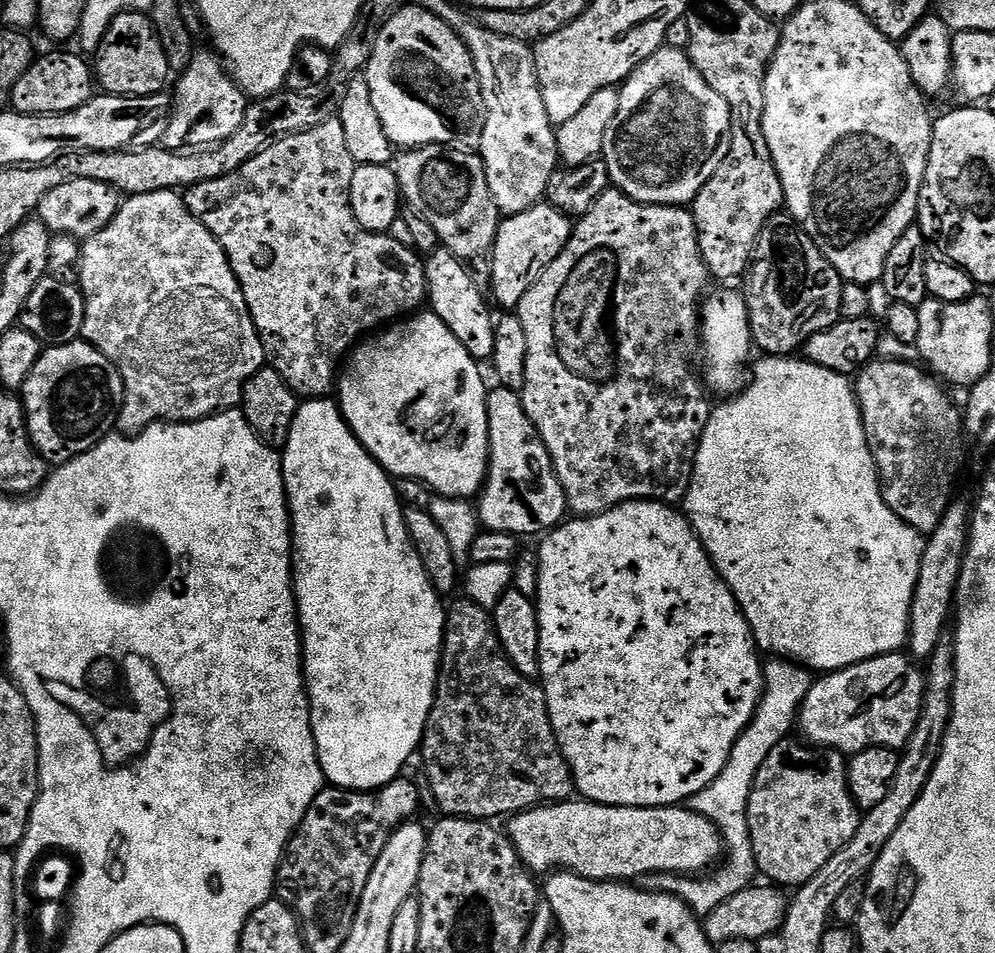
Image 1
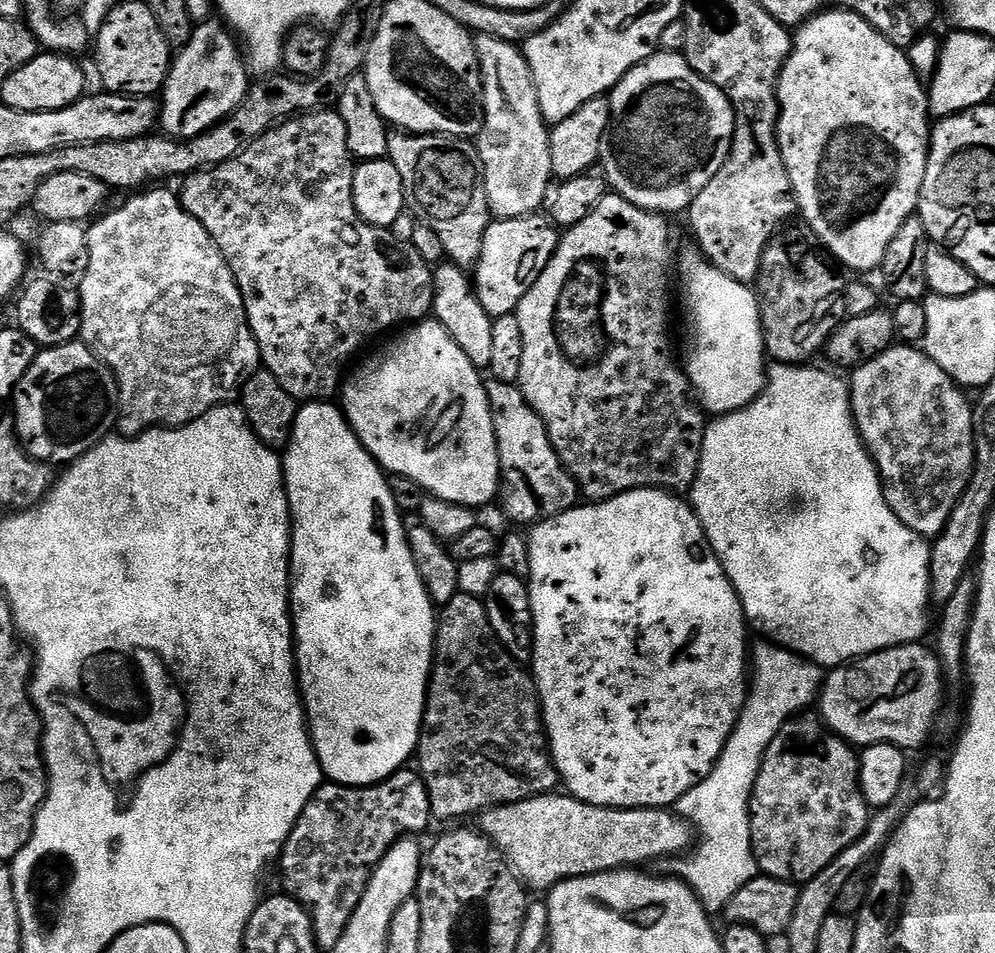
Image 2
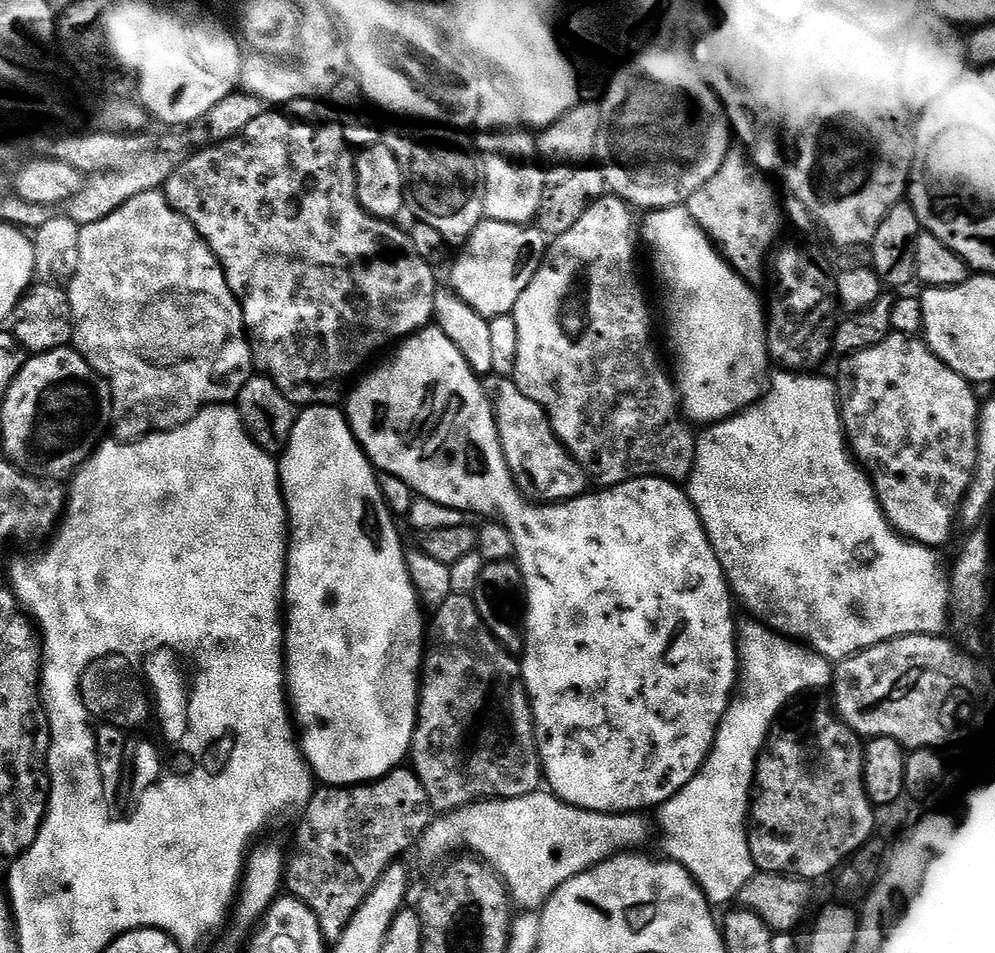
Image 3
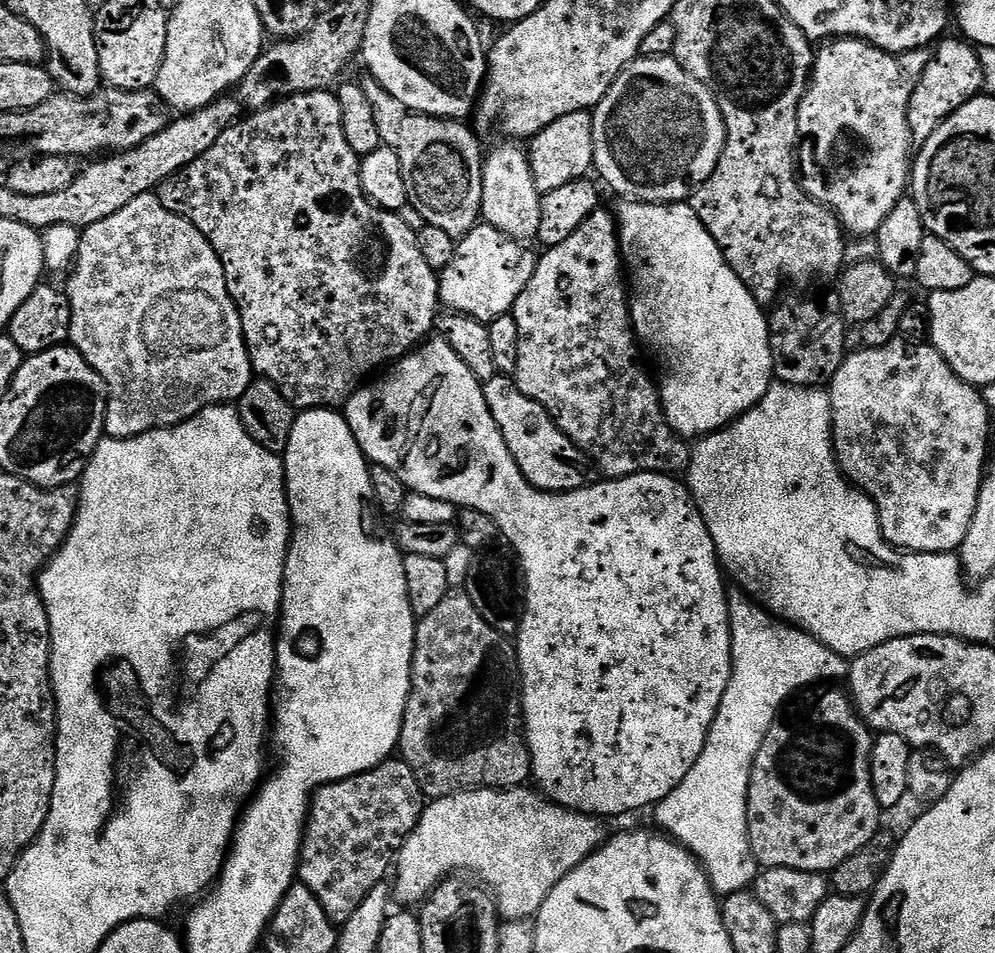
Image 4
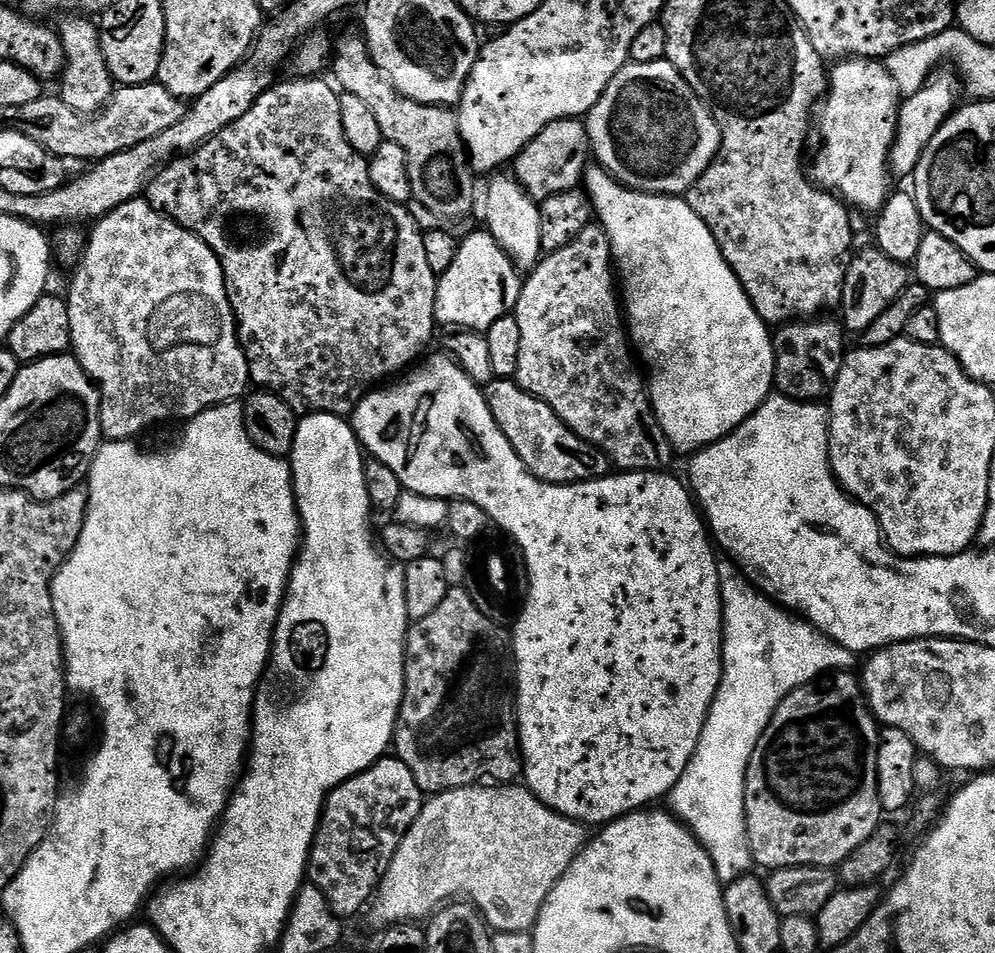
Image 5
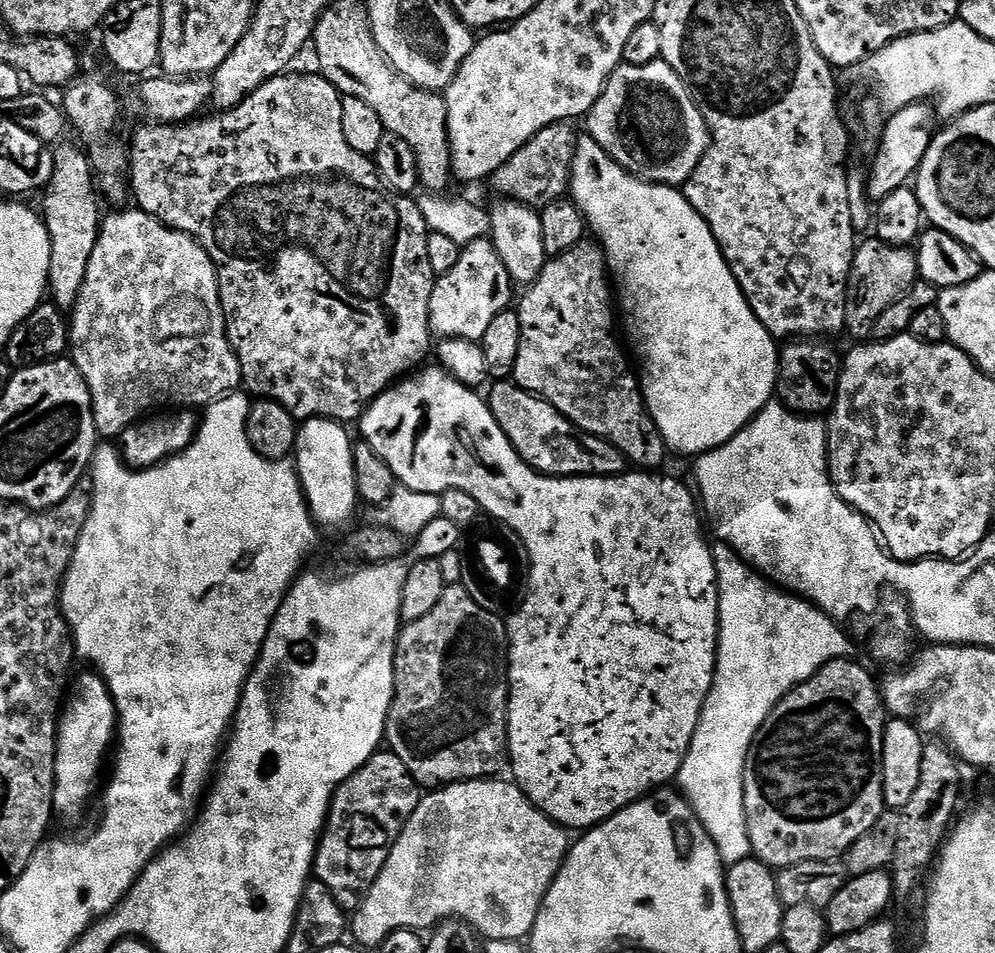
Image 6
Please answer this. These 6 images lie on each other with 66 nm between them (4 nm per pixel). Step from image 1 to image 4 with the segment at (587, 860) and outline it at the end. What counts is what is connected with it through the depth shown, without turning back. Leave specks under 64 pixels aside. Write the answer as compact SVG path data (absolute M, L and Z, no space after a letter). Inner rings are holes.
M475 788L473 792L431 801L394 861L395 903L419 905L431 896L437 884L453 874L473 872L485 880L501 921L531 921L550 890L604 845L606 833L597 817L563 808L530 789Z

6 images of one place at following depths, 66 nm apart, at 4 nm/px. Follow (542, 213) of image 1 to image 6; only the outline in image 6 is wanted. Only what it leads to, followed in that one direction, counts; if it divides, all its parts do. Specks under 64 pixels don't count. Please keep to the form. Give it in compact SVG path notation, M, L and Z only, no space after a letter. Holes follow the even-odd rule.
M485 238L475 240L472 244L463 245L458 266L450 270L450 274L439 277L433 283L430 294L430 314L428 315L428 326L432 329L433 337L453 340L462 338L463 340L483 341L486 330L498 314L509 311L512 300L514 285L506 266L502 266L502 258L498 258L498 250L492 244L491 239Z

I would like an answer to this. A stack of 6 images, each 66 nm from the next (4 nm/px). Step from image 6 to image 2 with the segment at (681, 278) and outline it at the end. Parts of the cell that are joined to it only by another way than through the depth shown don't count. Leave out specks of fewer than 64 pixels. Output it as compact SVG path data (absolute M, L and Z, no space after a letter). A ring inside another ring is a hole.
M693 250L679 257L678 272L684 275L684 316L688 319L688 332L692 335L692 349L688 352L686 375L697 405L709 417L724 416L727 412L742 410L764 389L766 379L766 353L764 331L760 325L760 301L751 287L736 276L726 275L711 260Z

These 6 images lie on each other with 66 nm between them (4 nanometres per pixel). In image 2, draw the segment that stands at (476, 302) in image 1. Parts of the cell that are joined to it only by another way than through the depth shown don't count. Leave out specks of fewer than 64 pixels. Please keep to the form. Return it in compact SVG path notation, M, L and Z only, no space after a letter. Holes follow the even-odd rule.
M444 262L432 273L432 311L431 315L454 338L458 350L470 358L470 362L477 370L487 370L492 357L492 335L494 317L486 310L482 310L482 302L478 302L476 289L469 273L451 262Z

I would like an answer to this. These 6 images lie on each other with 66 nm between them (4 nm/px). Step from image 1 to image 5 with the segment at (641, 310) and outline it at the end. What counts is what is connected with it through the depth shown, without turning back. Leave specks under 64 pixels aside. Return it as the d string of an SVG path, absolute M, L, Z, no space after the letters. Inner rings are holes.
M593 222L589 224L588 228L582 230L582 234L575 236L569 244L562 246L556 252L547 253L540 263L527 273L526 279L520 285L520 297L516 303L514 315L518 322L518 330L522 330L522 350L518 350L518 370L514 379L522 391L529 392L531 396L537 396L542 402L549 404L554 410L554 414L558 414L558 418L562 418L562 422L566 427L574 430L574 434L578 434L583 440L589 440L598 450L605 452L609 461L615 467L617 464L617 469L626 472L659 472L669 467L667 464L672 460L674 449L654 414L652 402L648 399L645 377L642 375L641 369L634 359L633 349L630 347L630 337L626 331L626 320L622 315L622 304L618 299L618 284L614 279L612 247L599 223Z

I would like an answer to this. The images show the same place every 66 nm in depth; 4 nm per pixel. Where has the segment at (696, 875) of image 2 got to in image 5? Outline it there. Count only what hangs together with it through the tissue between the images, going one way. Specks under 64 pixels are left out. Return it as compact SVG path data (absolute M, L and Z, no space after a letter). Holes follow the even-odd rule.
M721 559L716 569L720 575L720 597L724 607L724 669L720 685L714 694L714 702L702 726L698 746L682 778L678 778L678 782L668 793L666 804L672 815L695 834L698 842L710 854L720 881L727 882L749 875L754 868L744 817L746 770L750 766L754 746L758 746L758 738L762 738L774 710L794 689L802 687L803 684L811 684L825 674L855 669L858 656L857 653L846 650L846 646L825 636L807 620L797 618L793 613L781 608L776 601L768 599L745 578L731 560Z

